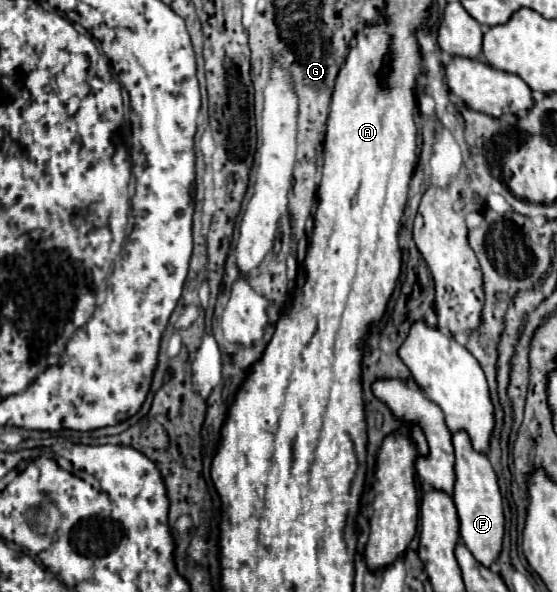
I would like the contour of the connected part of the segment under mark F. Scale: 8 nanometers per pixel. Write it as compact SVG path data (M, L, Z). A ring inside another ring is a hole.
M454 432L452 444L456 452L456 482L454 482L454 494L452 500L458 510L460 520L460 538L468 546L468 550L474 554L478 562L484 566L490 566L500 550L502 550L502 538L504 538L504 514L502 514L502 496L498 488L496 474L486 458L486 454L476 452L468 440L466 432Z

